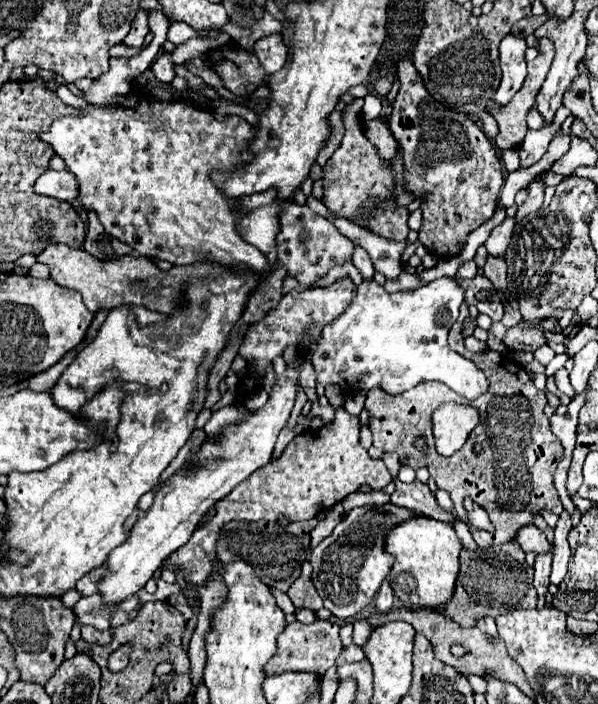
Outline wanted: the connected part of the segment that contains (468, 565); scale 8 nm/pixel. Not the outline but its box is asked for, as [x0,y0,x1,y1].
[442,543,536,627]

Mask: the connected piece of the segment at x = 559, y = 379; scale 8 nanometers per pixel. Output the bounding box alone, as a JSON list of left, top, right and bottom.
[556,369,574,399]

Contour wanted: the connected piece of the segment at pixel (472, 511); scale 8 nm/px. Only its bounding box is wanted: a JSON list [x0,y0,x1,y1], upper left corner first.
[464,497,488,529]

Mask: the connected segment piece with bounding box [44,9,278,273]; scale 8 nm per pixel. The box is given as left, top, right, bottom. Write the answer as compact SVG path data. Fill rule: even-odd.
M154 9L154 11L150 11L148 21L152 21L152 35L154 35L152 43L150 43L148 47L144 47L142 53L136 55L136 57L110 59L110 69L108 69L104 75L100 75L100 79L96 79L94 85L86 91L84 99L86 99L88 103L92 103L96 109L84 109L84 115L78 117L78 119L64 117L64 119L54 121L52 127L50 127L50 131L48 131L48 135L44 135L44 139L46 139L46 143L52 145L54 153L60 155L60 157L66 161L66 167L78 177L78 181L80 181L80 203L82 203L86 209L94 209L94 211L98 213L98 219L100 219L100 223L104 225L104 229L106 229L110 235L114 235L116 239L120 239L122 243L128 243L138 255L144 255L144 257L150 257L150 259L156 259L156 257L158 257L158 259L170 261L172 265L188 265L188 263L206 263L206 261L210 261L210 263L222 263L222 265L246 265L248 269L258 271L258 273L268 271L268 269L270 269L268 257L266 257L262 251L258 251L254 245L244 243L244 239L242 239L242 235L240 235L240 231L238 231L238 223L240 223L240 219L244 217L244 213L248 213L248 211L252 211L252 209L258 209L258 207L264 207L264 205L278 203L278 197L276 197L278 191L276 191L276 187L270 187L270 189L264 191L264 193L254 193L254 195L246 195L246 197L232 199L232 197L228 197L228 195L212 181L212 177L210 177L212 171L222 171L222 173L226 173L226 171L242 169L246 163L250 163L250 159L256 157L256 155L252 155L252 151L248 149L250 143L252 143L254 137L256 137L256 129L254 129L248 121L244 121L242 117L238 117L238 115L216 115L214 111L196 109L196 107L186 105L186 103L182 103L182 101L162 103L162 101L158 101L158 99L154 99L154 97L150 97L150 95L128 97L128 93L130 93L130 89L132 89L132 87L130 87L130 81L132 81L138 73L142 73L142 71L146 71L146 69L150 67L150 63L154 61L154 57L156 57L158 51L160 51L160 45L166 41L166 33L168 33L168 25L170 25L170 21L166 19L166 15L164 15L162 11L158 11L158 9Z

